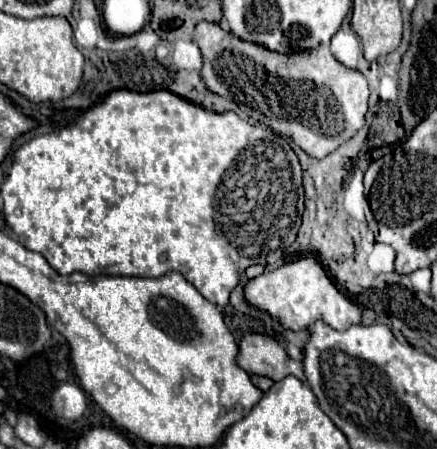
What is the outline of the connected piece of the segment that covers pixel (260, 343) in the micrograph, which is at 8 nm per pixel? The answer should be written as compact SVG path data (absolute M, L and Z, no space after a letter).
M247 332L241 336L237 366L243 368L247 374L265 376L271 378L273 382L285 376L305 380L303 364L299 360L289 358L285 348L273 336L267 334Z

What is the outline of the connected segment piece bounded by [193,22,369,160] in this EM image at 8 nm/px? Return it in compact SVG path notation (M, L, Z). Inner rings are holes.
M199 22L193 40L203 54L201 76L207 88L233 100L249 118L291 138L311 158L325 158L363 128L367 80L361 72L345 68L327 46L279 56L257 44L243 44L243 40L235 40L227 30L211 22Z

